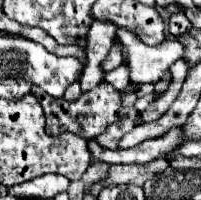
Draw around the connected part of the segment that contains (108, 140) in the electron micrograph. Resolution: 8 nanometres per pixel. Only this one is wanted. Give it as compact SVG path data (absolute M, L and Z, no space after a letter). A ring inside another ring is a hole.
M107 128L107 130L105 130L101 136L97 136L95 140L97 140L97 142L101 142L105 148L115 150L115 148L117 148L117 142L119 142L121 138L123 138L123 136L121 136L121 132L111 132L111 130Z

